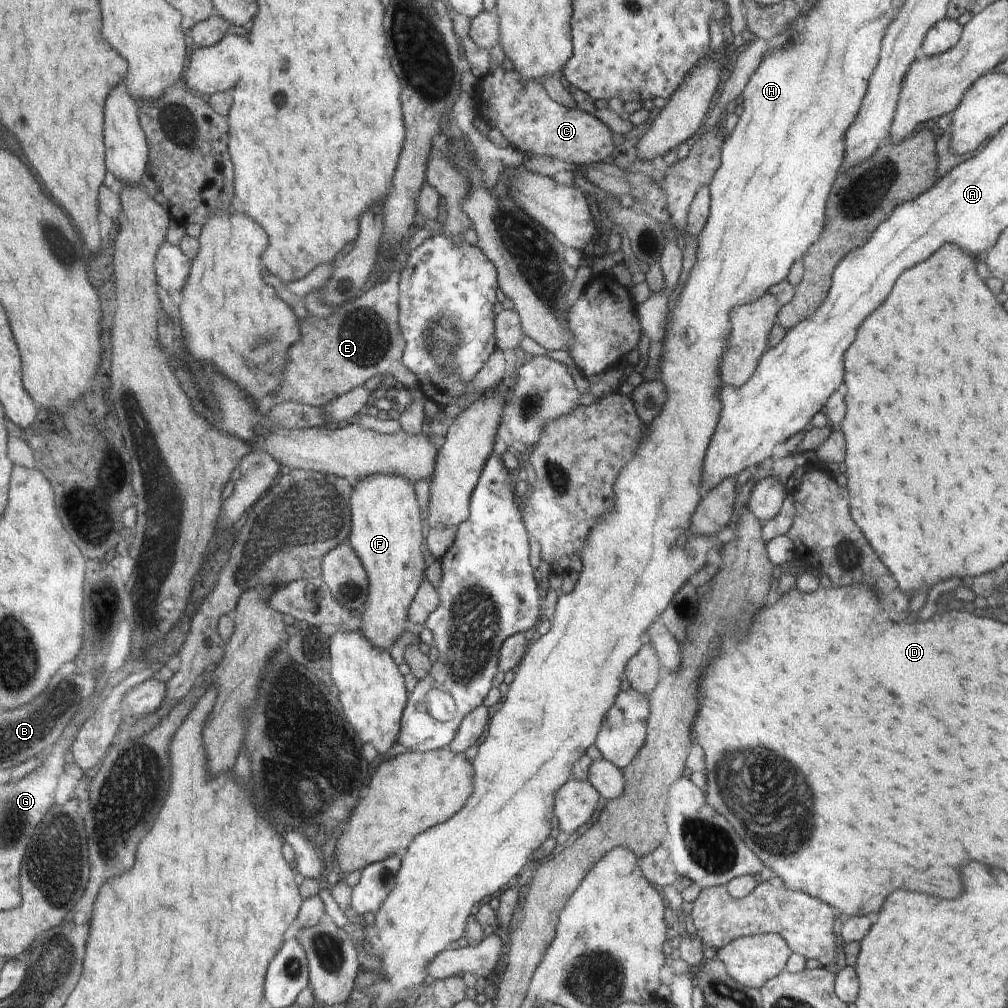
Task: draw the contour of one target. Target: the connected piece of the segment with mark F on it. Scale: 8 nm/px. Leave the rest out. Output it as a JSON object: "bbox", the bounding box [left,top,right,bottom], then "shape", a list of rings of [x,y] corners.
{"bbox":[350,473,424,648],"shape":[[[378,473],[362,477],[353,492],[353,532],[350,544],[365,565],[369,577],[369,598],[363,610],[360,630],[374,646],[390,648],[402,634],[406,612],[424,578],[422,560],[422,512],[414,483],[404,475]]]}

